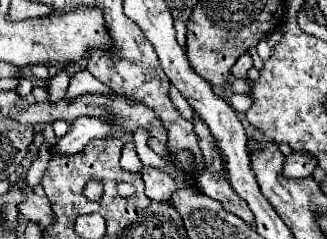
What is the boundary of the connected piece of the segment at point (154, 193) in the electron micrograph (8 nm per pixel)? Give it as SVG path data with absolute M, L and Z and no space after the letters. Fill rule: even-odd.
M142 166L142 178L146 184L146 194L152 200L170 200L170 196L178 192L178 188L194 186L192 178L172 178L156 166Z

